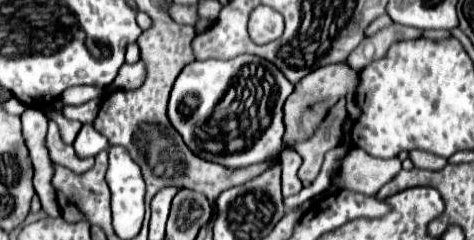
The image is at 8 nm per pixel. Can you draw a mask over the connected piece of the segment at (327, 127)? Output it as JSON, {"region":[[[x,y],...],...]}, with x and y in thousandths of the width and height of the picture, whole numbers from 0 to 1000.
{"region":[[[719,408],[696,454],[696,479],[688,479],[688,504],[679,504],[675,529],[667,529],[662,563],[650,588],[620,604],[620,629],[637,654],[637,696],[629,704],[629,746],[637,746],[637,763],[658,763],[667,746],[675,688],[684,671],[684,638],[717,596],[726,496],[730,496],[730,417]]]}

